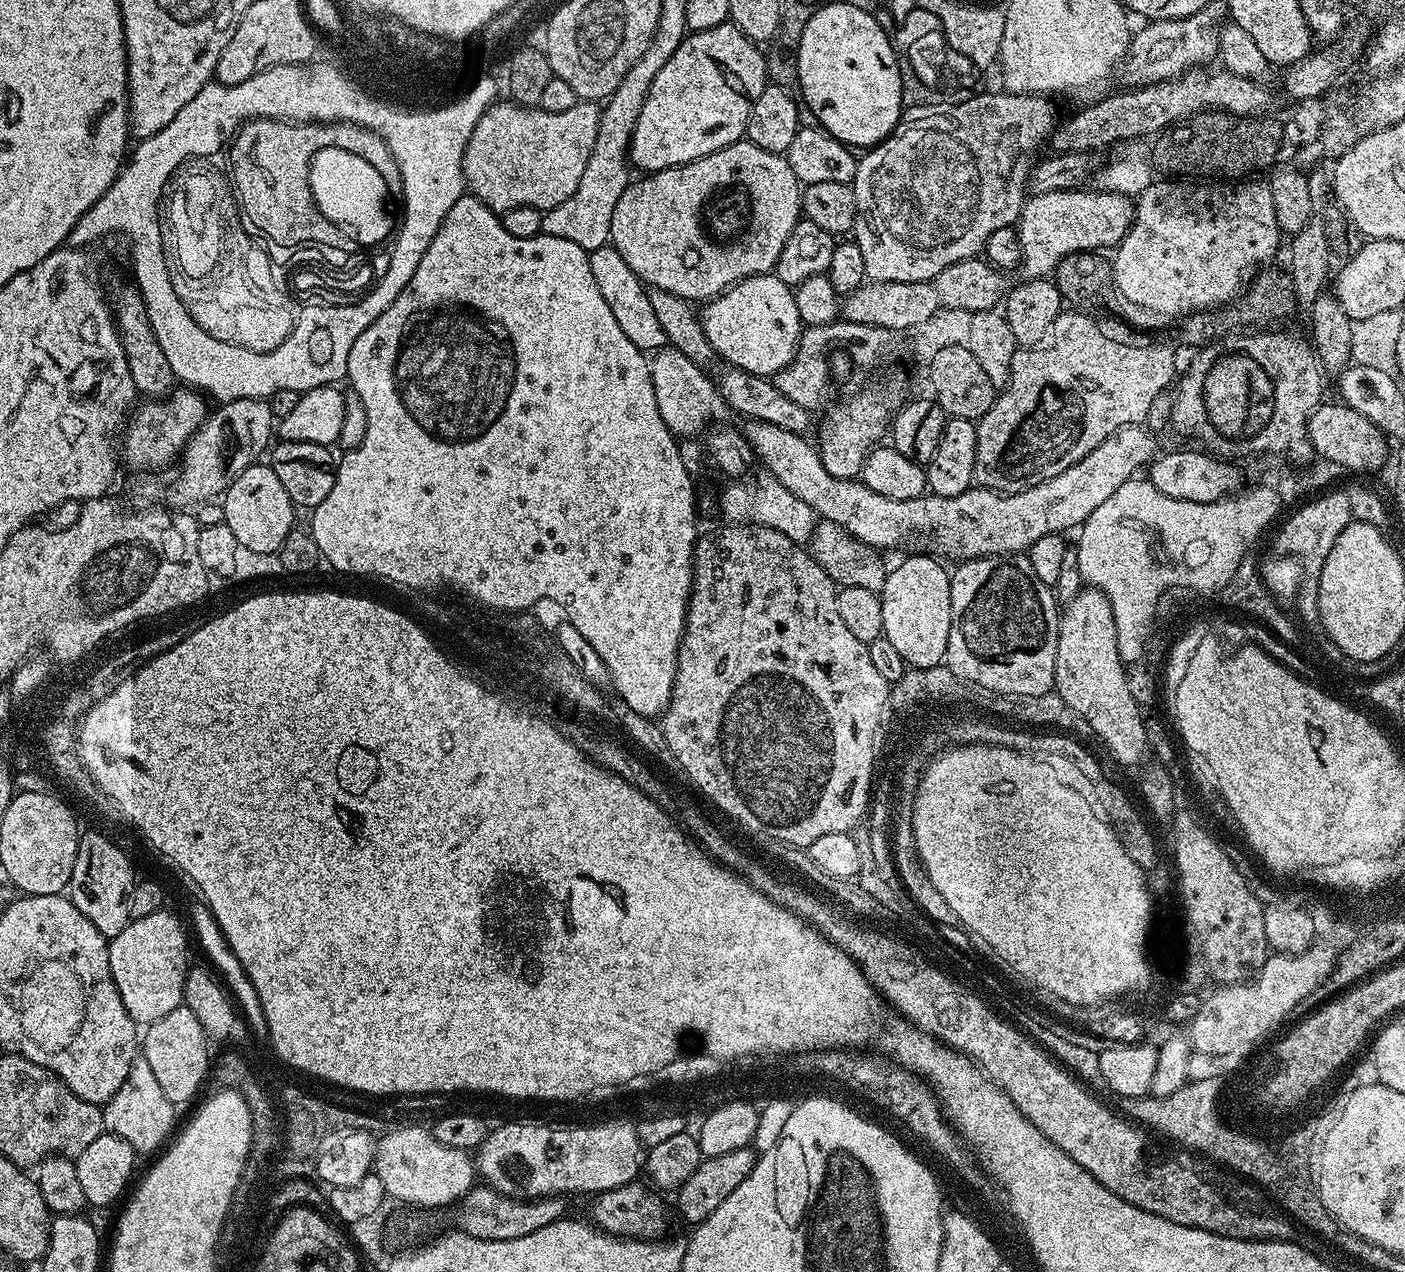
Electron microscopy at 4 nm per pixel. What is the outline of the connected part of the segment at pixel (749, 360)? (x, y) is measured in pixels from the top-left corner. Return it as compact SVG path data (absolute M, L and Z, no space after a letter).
M765 274L762 276L751 276L745 280L741 280L740 283L734 285L732 288L727 288L720 296L715 296L712 300L707 301L703 305L703 310L699 313L699 318L702 326L705 328L706 338L709 339L710 346L713 347L715 355L719 357L720 360L724 359L725 365L731 366L733 368L741 368L746 370L750 374L755 376L766 376L773 377L776 373L782 371L785 366L793 360L796 356L796 347L800 342L800 333L802 331L802 323L798 314L797 303L795 302L795 291L789 285L783 284L779 278L774 274Z

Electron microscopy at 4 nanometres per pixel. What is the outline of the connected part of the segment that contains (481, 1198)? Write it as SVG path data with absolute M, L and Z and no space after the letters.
M473 1186L455 1205L455 1227L479 1240L526 1238L526 1234L534 1234L534 1230L542 1230L542 1226L550 1226L565 1219L564 1203L566 1200L562 1196L544 1196L541 1200L512 1200L493 1188Z

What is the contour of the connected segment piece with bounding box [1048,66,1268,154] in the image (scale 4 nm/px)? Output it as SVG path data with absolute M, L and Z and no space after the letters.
M1191 67L1187 72L1181 73L1176 79L1159 81L1157 84L1146 85L1140 88L1128 88L1119 90L1113 96L1100 100L1076 113L1065 123L1059 123L1049 136L1048 144L1052 146L1051 151L1056 154L1070 152L1094 152L1096 148L1102 148L1105 144L1120 144L1123 140L1136 140L1139 136L1155 137L1164 129L1171 128L1174 124L1192 117L1207 109L1215 109L1227 112L1229 116L1236 117L1259 117L1268 108L1268 92L1261 81L1251 80L1236 76L1232 72L1217 70L1207 72L1207 67Z

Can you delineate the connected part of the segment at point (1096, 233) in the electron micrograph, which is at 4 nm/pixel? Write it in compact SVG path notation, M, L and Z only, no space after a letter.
M1061 190L1037 196L1029 195L1014 227L1020 243L1019 267L1028 278L1048 278L1056 267L1075 252L1091 253L1092 248L1116 247L1132 224L1135 205L1118 192Z

